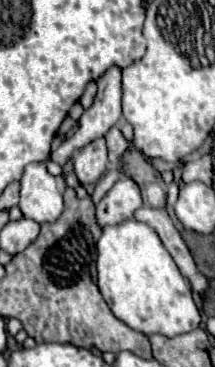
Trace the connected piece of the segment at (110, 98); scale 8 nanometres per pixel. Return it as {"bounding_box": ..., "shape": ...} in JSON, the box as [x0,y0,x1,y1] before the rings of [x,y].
{"bounding_box":[50,68,122,166],"shape":[[[108,68],[98,80],[98,92],[88,110],[84,110],[80,118],[80,126],[72,138],[64,140],[52,154],[50,160],[64,166],[76,148],[104,136],[114,124],[118,124],[122,116],[120,100],[122,100],[122,68]]]}

